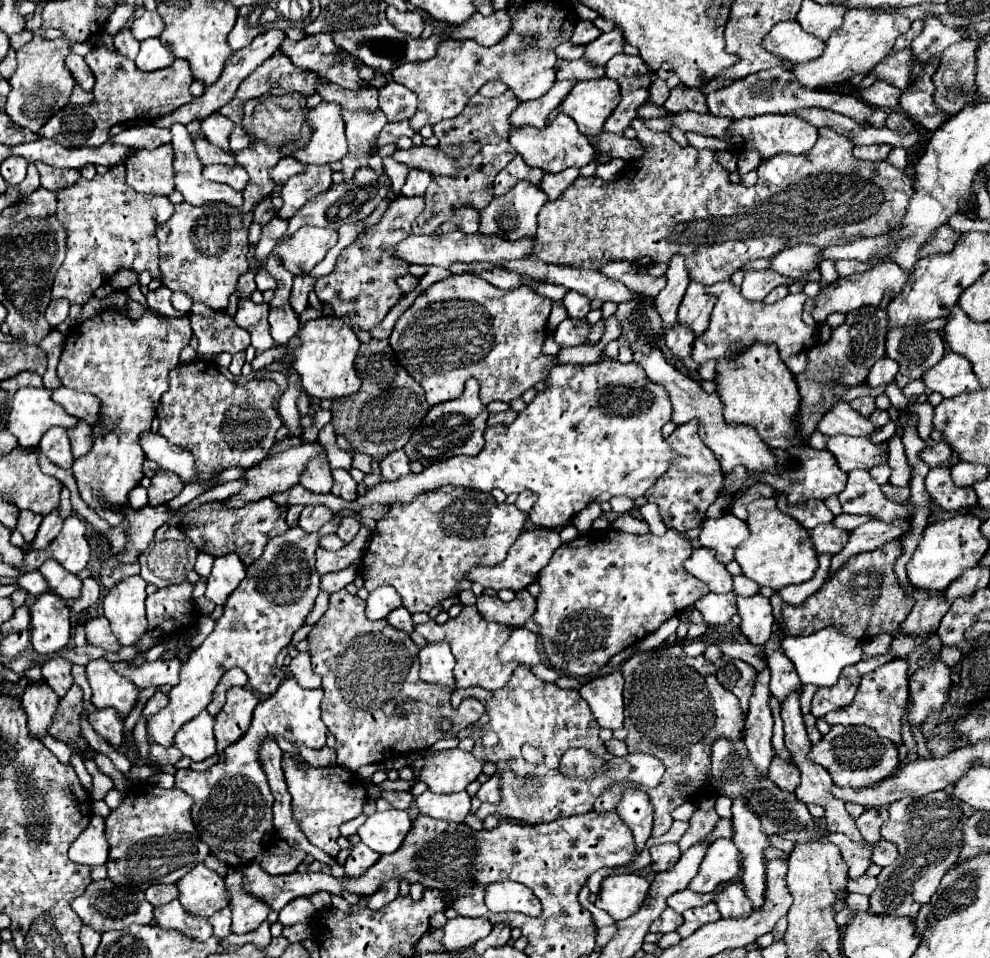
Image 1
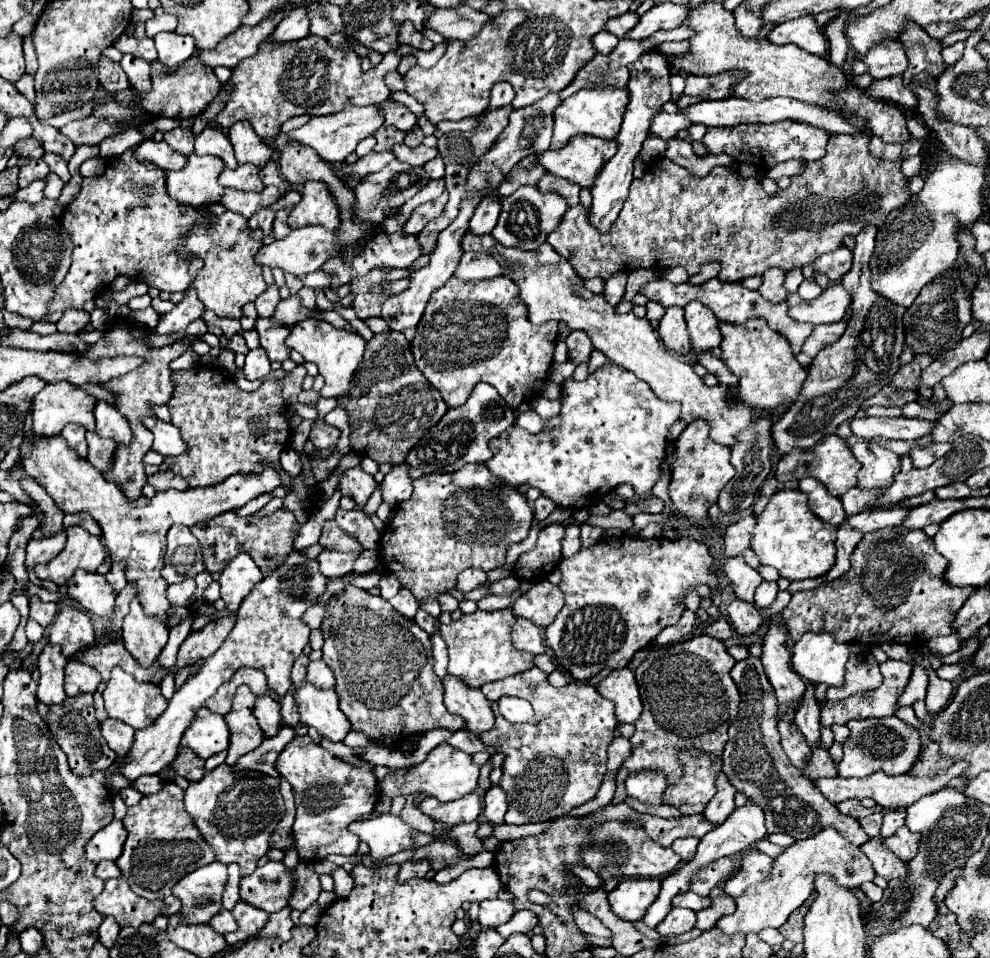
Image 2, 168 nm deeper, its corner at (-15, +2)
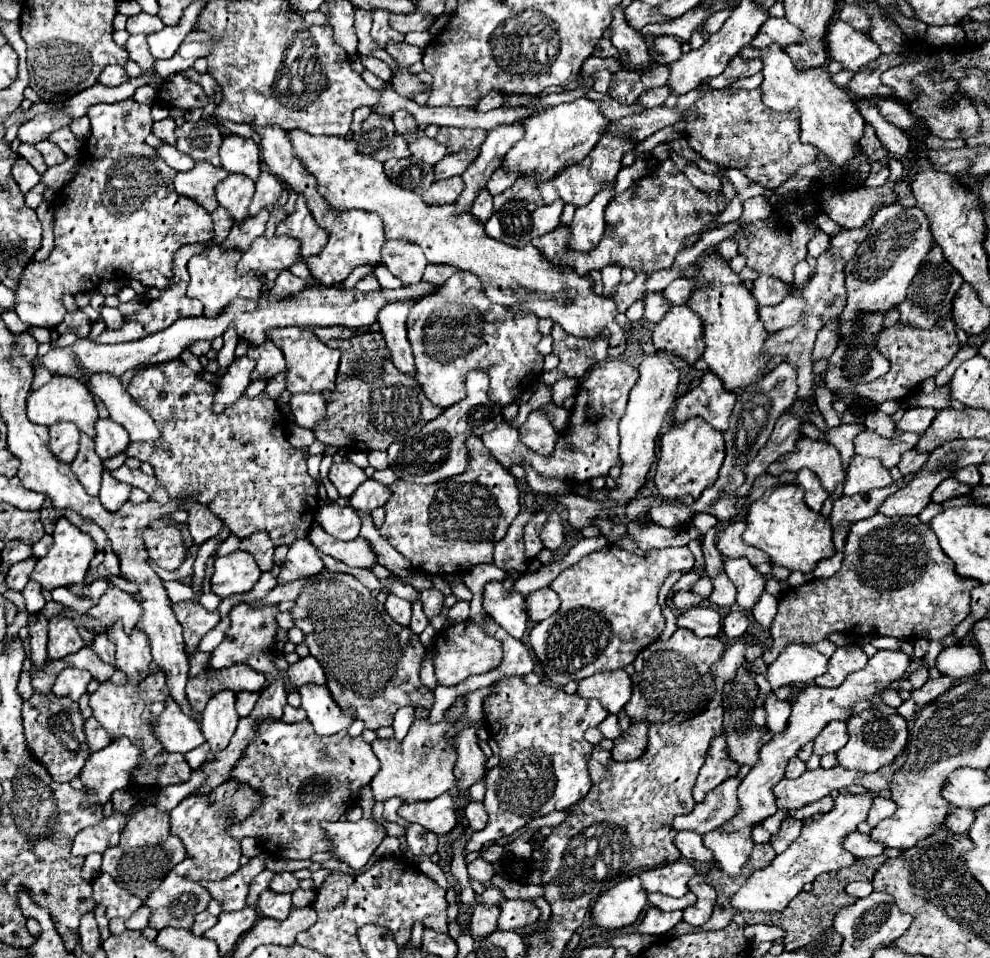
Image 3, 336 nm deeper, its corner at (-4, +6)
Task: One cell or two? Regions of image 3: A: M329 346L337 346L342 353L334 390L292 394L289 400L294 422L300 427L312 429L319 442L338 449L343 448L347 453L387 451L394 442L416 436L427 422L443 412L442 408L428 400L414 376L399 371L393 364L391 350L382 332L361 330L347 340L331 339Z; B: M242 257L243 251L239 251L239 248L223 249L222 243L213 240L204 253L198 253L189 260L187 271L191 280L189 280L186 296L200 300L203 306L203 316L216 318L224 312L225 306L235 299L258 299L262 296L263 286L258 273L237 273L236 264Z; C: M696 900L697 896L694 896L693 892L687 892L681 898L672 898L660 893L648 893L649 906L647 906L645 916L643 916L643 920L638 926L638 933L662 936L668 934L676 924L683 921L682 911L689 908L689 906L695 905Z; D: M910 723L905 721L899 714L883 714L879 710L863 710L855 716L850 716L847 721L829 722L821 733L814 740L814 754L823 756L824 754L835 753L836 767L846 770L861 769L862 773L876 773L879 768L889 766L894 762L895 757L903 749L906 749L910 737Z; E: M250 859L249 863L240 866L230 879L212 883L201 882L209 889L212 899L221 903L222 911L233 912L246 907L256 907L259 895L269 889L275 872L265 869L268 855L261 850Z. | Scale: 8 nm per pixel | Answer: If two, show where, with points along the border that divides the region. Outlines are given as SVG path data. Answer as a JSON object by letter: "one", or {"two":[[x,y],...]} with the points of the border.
{"A":{"two":[[322,393],[325,413],[312,429]]},"B":"one","C":{"two":[[649,905],[652,904],[664,910],[679,909],[681,911]]},"D":{"two":[[846,721],[847,740],[835,753]]},"E":{"two":[[264,868],[249,885],[248,906]]}}

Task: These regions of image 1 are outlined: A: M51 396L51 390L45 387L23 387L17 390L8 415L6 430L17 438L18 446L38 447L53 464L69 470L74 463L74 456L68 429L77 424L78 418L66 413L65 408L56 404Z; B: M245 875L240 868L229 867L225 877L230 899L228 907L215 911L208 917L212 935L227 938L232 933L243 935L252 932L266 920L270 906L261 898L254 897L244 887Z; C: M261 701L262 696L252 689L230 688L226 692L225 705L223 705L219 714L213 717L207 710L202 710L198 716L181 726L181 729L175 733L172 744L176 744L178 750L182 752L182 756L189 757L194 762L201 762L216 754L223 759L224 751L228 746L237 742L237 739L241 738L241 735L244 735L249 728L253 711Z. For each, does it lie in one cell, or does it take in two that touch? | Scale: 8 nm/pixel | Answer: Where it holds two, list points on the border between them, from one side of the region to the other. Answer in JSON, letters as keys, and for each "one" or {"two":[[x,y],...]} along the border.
{"A":{"two":[[67,429],[62,426],[51,427],[40,438],[38,446]]},"B":{"two":[[229,907],[231,920],[232,932]]},"C":{"two":[[214,717],[213,734],[217,753]]}}

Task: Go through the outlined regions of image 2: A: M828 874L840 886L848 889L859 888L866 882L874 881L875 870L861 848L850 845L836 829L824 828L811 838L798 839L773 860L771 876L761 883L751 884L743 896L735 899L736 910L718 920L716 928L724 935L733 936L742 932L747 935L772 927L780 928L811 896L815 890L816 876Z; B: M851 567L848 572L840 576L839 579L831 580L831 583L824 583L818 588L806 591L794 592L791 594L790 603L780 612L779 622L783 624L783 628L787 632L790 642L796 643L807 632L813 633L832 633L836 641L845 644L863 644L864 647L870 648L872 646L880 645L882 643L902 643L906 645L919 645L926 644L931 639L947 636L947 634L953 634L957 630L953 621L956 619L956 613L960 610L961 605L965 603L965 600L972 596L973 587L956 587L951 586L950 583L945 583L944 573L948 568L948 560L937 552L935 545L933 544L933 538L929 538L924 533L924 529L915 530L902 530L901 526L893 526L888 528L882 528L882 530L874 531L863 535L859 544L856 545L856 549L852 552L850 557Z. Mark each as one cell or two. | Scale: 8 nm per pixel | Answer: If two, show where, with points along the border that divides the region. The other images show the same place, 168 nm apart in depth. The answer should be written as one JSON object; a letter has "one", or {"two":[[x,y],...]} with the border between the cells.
{"A":"one","B":"one"}

